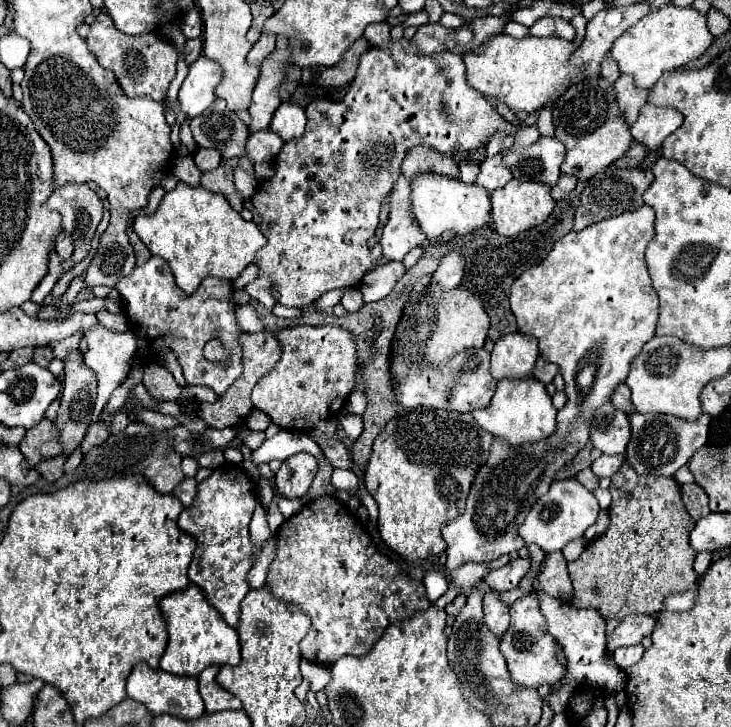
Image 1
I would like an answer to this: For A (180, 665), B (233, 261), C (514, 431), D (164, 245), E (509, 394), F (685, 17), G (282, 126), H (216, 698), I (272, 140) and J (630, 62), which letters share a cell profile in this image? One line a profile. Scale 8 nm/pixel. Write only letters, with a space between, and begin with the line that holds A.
A
B D
C E
F J
G
H
I

